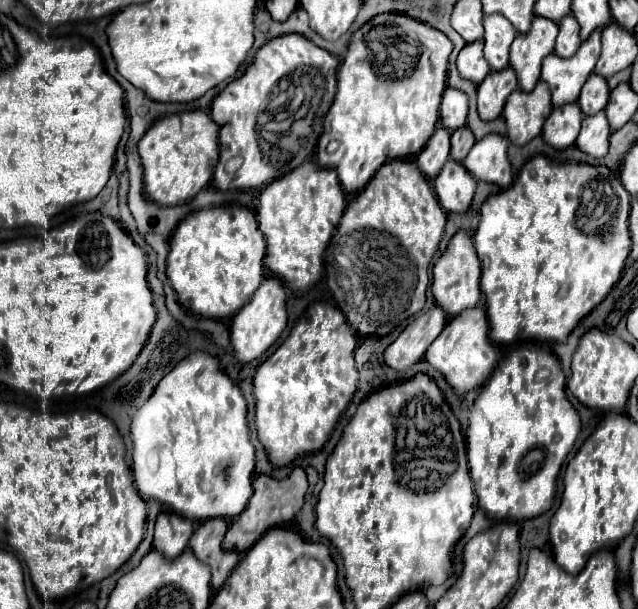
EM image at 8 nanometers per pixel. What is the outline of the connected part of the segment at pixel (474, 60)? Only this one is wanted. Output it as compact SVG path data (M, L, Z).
M483 42L467 44L459 56L457 56L457 70L459 76L465 80L471 80L473 84L481 84L485 76L491 72L485 56L483 56Z

